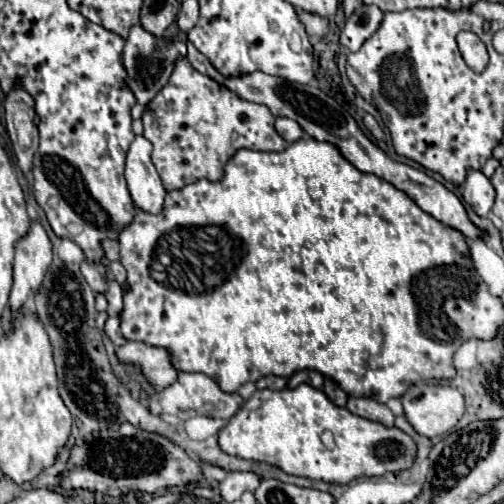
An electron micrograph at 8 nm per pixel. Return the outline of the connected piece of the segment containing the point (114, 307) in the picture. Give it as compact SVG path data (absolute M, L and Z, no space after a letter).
M115 281L109 283L109 291L105 293L105 297L107 297L107 301L109 301L107 313L113 315L113 317L119 317L119 313L121 313L121 309L123 309L123 291L121 291L121 287L119 287Z

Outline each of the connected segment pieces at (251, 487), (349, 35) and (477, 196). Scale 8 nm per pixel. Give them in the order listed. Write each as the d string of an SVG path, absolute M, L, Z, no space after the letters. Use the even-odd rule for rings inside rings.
M229 473L221 483L219 483L219 491L221 497L225 501L235 501L239 499L245 491L255 491L259 487L261 477L257 473Z
M357 5L353 15L345 19L339 41L349 51L357 51L381 25L383 11L375 5Z
M475 169L467 171L467 179L463 183L463 199L481 215L487 217L491 213L495 201L495 189L491 181Z

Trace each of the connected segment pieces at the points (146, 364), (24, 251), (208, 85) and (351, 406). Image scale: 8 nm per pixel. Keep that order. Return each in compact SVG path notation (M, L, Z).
M129 341L117 349L119 361L137 363L143 369L143 375L157 389L165 389L175 383L177 369L171 365L171 355L163 347L153 347L137 341Z
M39 221L31 223L27 237L15 245L13 289L9 295L9 309L21 311L31 293L39 293L43 277L51 265L51 241Z
M175 61L171 81L145 109L145 139L151 141L151 161L165 191L183 189L199 179L219 181L223 165L243 147L253 151L283 151L289 143L275 131L275 117L263 105L249 103L225 85L195 71L189 61Z
M349 397L347 399L347 409L359 417L365 417L369 421L379 421L387 427L393 425L393 419L395 415L391 413L391 409L383 403L377 403L377 401L371 401L371 399L365 399L365 397Z

